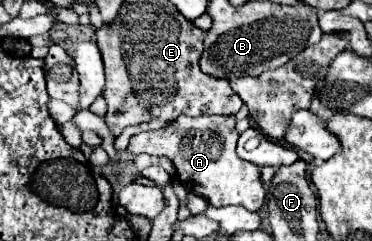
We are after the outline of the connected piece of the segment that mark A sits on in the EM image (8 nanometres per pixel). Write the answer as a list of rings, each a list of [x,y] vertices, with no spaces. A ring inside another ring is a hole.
[[[200,115],[200,117],[178,117],[168,127],[156,131],[142,131],[130,137],[128,153],[140,155],[156,155],[168,157],[176,167],[176,177],[180,183],[200,195],[206,197],[212,205],[242,205],[248,211],[258,211],[264,203],[264,187],[260,181],[260,167],[248,161],[242,161],[236,155],[238,133],[234,129],[234,117],[220,115]]]

